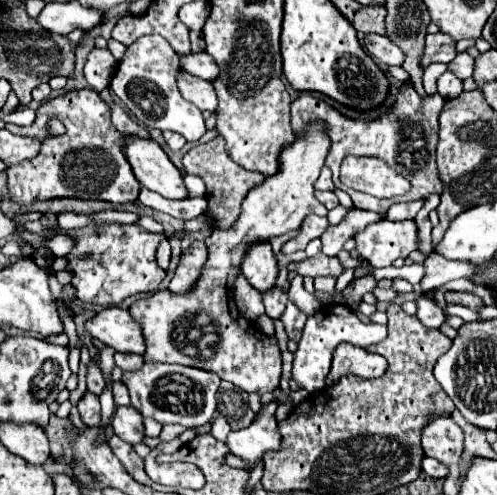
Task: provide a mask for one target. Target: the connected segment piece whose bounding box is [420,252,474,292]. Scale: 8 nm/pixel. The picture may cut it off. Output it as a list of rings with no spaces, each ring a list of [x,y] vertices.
[[[432,252],[426,260],[424,260],[424,278],[422,278],[422,288],[424,292],[428,290],[434,290],[450,280],[456,280],[456,278],[472,278],[472,272],[474,268],[470,264],[464,264],[464,262],[450,262],[446,260],[444,256],[438,256],[438,252]]]

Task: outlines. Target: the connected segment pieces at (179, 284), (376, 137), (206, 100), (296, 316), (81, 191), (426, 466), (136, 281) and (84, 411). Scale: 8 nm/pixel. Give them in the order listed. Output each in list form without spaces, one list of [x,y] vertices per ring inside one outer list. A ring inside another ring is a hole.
[[[194,242],[190,248],[186,248],[182,252],[176,274],[170,280],[168,290],[174,294],[188,294],[202,276],[202,268],[206,260],[208,260],[208,248],[204,242]]]
[[[406,80],[398,88],[392,104],[384,102],[378,108],[380,112],[374,120],[348,118],[348,116],[340,114],[336,108],[332,108],[330,104],[326,104],[322,98],[316,98],[314,94],[302,94],[300,98],[296,98],[292,102],[292,128],[294,128],[294,132],[298,132],[298,130],[302,130],[304,124],[308,124],[316,118],[324,120],[328,126],[328,136],[332,140],[332,148],[326,156],[326,166],[332,172],[335,187],[344,190],[346,194],[350,194],[354,208],[372,210],[372,212],[386,212],[394,203],[420,200],[420,198],[428,198],[432,192],[436,192],[436,194],[442,192],[442,182],[440,182],[438,168],[436,168],[438,114],[440,114],[442,106],[444,106],[444,98],[438,92],[420,96],[414,90],[414,86],[410,84],[410,80]],[[344,156],[374,156],[374,158],[386,160],[386,164],[390,164],[390,168],[394,168],[396,172],[406,176],[406,180],[410,180],[410,194],[396,196],[390,200],[380,200],[380,198],[374,198],[374,196],[346,188],[339,179],[340,166]]]
[[[178,70],[178,88],[182,98],[196,104],[200,110],[216,110],[218,100],[216,100],[214,86],[210,82],[198,80],[184,70]]]
[[[288,302],[286,312],[280,316],[280,322],[284,324],[288,340],[298,342],[302,338],[302,328],[304,328],[304,322],[306,322],[306,314],[300,312],[292,302]]]
[[[84,88],[80,92],[66,92],[56,98],[46,100],[40,110],[36,112],[36,120],[30,128],[26,126],[16,126],[16,124],[6,124],[6,128],[12,134],[22,134],[22,136],[34,136],[38,138],[40,144],[40,154],[34,160],[22,162],[18,166],[8,168],[8,190],[12,200],[20,204],[30,204],[34,200],[50,200],[50,198],[96,198],[96,200],[108,200],[108,202],[134,202],[140,192],[140,184],[134,178],[130,164],[126,162],[122,150],[120,150],[120,132],[112,126],[110,120],[110,106],[100,98],[100,94],[92,88]],[[56,118],[66,126],[66,132],[60,136],[50,136],[46,134],[46,124]]]
[[[424,458],[422,460],[422,472],[426,472],[432,478],[444,478],[448,474],[448,468],[434,458]]]
[[[90,224],[82,230],[66,234],[78,240],[78,244],[68,254],[68,270],[74,274],[72,286],[76,288],[76,296],[84,304],[116,306],[132,294],[154,292],[166,276],[166,272],[156,264],[156,248],[164,236],[140,230],[136,224]]]
[[[86,392],[78,402],[78,412],[86,426],[100,426],[102,416],[100,416],[100,400],[96,394]]]

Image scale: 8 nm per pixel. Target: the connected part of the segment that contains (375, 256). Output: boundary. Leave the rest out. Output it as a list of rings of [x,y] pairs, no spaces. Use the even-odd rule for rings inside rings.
[[[380,220],[366,226],[356,236],[356,250],[360,260],[368,260],[370,266],[390,266],[396,258],[406,258],[416,250],[416,224],[414,220],[390,222]]]

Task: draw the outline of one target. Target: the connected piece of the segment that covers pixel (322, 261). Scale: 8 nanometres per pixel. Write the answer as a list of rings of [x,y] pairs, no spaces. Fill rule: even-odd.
[[[318,254],[314,258],[306,258],[304,262],[296,264],[296,272],[300,276],[340,276],[344,272],[344,266],[340,264],[340,260],[336,256],[326,256],[326,254]]]

